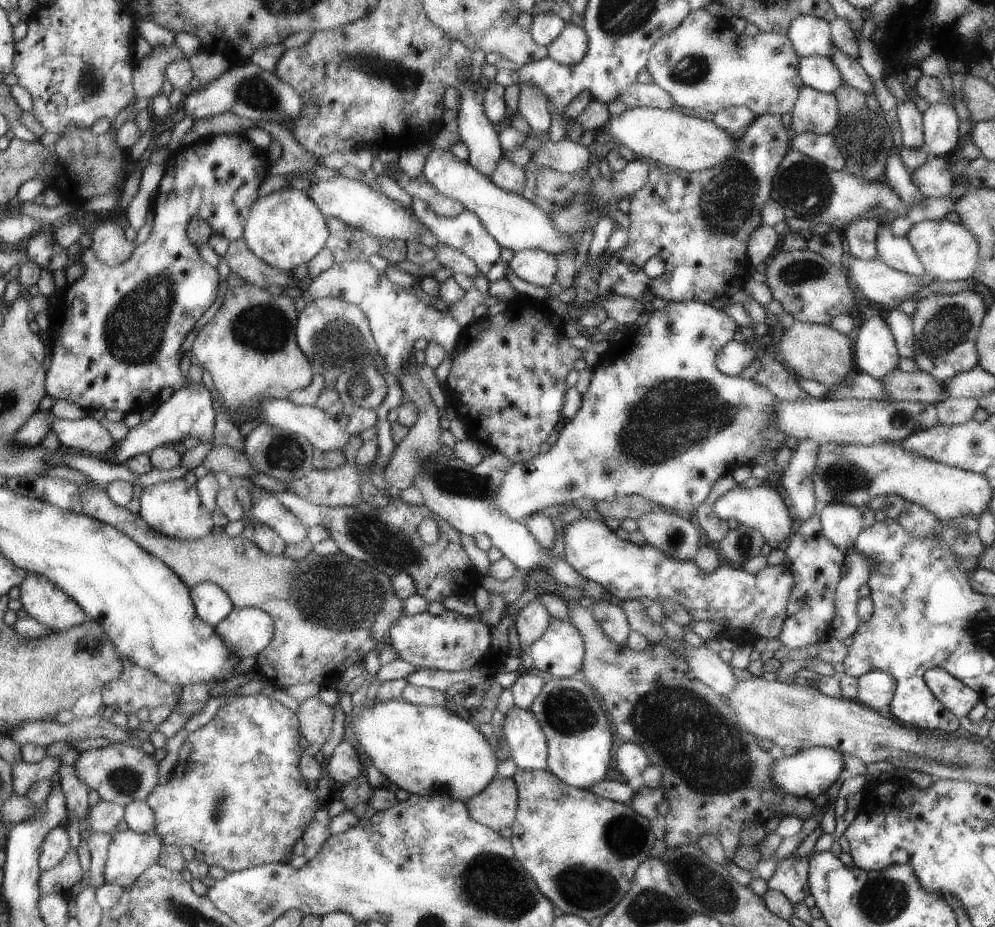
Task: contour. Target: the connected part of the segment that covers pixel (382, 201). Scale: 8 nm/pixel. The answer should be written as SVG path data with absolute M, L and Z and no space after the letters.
M338 175L331 180L324 179L317 184L311 184L308 192L326 216L336 217L350 227L365 230L370 236L404 242L418 241L421 236L424 222L419 220L411 208L404 207L400 202L371 189L364 181Z

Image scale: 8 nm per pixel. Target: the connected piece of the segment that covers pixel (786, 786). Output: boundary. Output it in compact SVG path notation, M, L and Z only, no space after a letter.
M828 747L803 749L791 756L785 756L774 762L771 775L775 785L789 795L813 798L824 794L832 784L842 778L846 760L841 753Z

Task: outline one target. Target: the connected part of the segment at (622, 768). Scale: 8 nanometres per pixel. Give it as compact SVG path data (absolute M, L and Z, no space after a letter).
M620 741L622 746L616 750L616 768L628 783L637 783L645 768L650 765L648 755L645 750L634 743Z

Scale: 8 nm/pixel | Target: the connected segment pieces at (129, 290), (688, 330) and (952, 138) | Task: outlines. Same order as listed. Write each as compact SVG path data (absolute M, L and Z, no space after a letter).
M224 133L194 141L192 144L171 151L165 160L164 166L163 177L158 184L155 198L151 204L153 210L152 231L148 238L146 238L146 241L142 242L142 244L136 244L131 255L122 264L115 267L100 262L90 249L83 249L75 258L84 268L83 275L73 283L68 284L60 298L58 298L55 307L52 307L49 312L49 327L47 328L47 333L50 340L52 360L50 366L48 366L48 375L46 375L47 395L52 396L53 399L63 398L68 400L68 402L74 402L74 404L78 404L80 408L91 414L101 415L107 410L119 410L124 415L130 412L141 413L154 402L154 398L158 396L158 392L162 388L168 388L170 386L175 391L183 387L185 381L182 378L184 376L182 376L182 372L178 368L182 340L194 328L194 324L206 312L206 308L210 308L214 304L214 300L218 296L218 284L220 284L220 276L218 276L216 268L212 268L210 263L202 259L202 256L199 255L199 247L189 239L187 234L188 224L190 220L202 219L210 224L215 233L222 234L222 236L229 238L230 241L242 239L245 232L245 222L249 218L250 209L257 202L258 186L268 176L270 158L268 158L268 154L264 150L260 150L260 147L254 146L254 143L244 134Z
M668 301L661 310L652 313L640 322L639 329L633 335L620 335L612 340L608 350L601 354L599 363L592 371L592 378L585 394L581 395L581 405L573 419L563 420L559 427L558 439L550 450L537 454L533 459L523 463L513 464L504 475L499 487L493 494L493 504L496 509L510 520L522 523L533 513L540 513L551 506L572 504L575 500L588 498L592 502L610 501L618 497L640 495L662 505L668 511L694 512L706 500L712 486L718 478L728 474L740 466L752 468L763 466L766 460L775 460L777 450L784 446L787 436L775 427L775 409L779 398L774 396L763 384L754 379L745 379L741 376L731 377L723 373L717 364L717 355L725 344L734 341L736 324L732 318L724 314L724 310L716 310L710 303L693 301Z
M936 103L924 112L924 144L930 156L952 157L958 149L958 115L953 104Z

